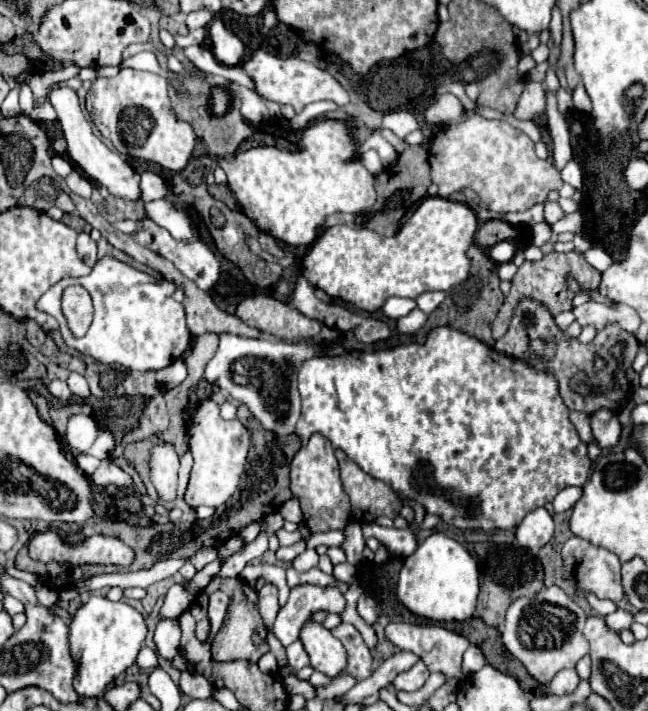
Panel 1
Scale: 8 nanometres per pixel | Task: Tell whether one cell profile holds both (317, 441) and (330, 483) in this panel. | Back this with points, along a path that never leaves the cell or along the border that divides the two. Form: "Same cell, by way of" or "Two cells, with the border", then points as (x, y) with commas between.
Same cell, by way of (322, 462)

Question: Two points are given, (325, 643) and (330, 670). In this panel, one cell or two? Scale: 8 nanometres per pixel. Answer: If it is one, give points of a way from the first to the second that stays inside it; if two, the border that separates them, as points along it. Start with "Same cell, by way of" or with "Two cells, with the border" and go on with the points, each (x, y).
Same cell, by way of (330, 657)

